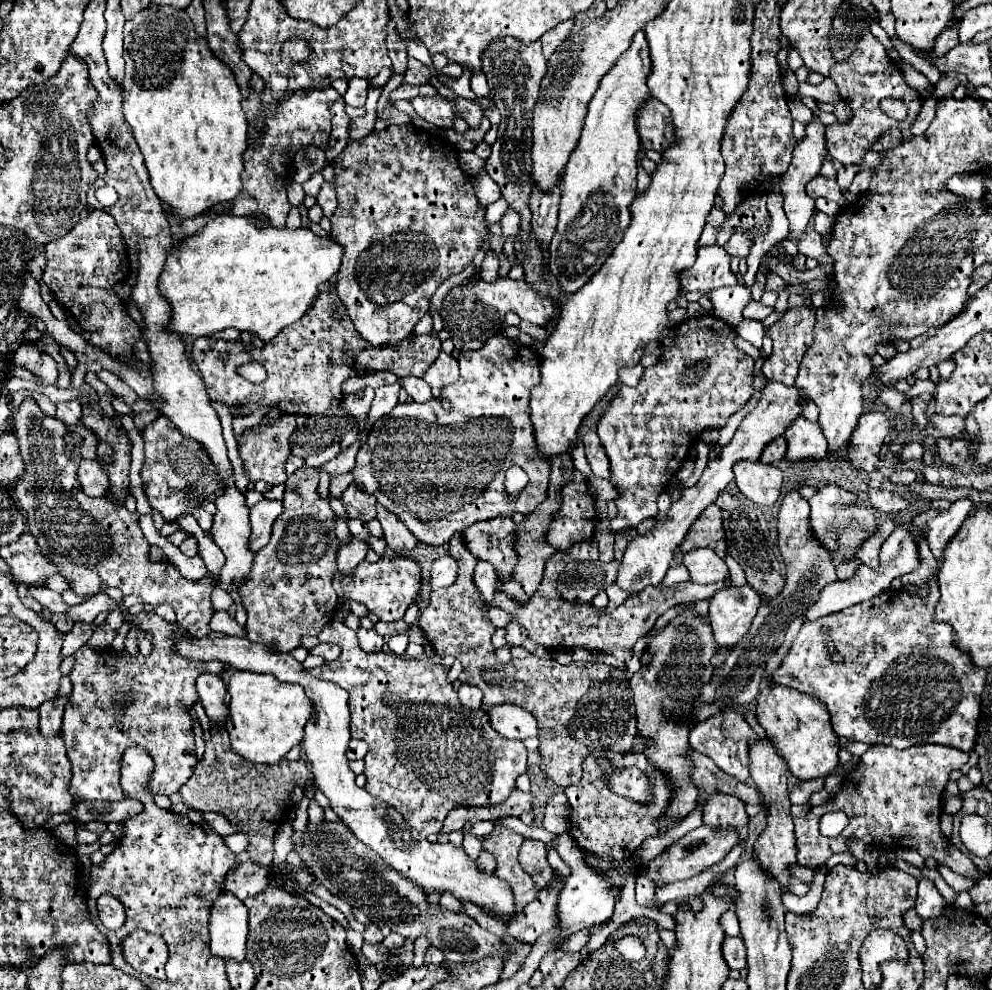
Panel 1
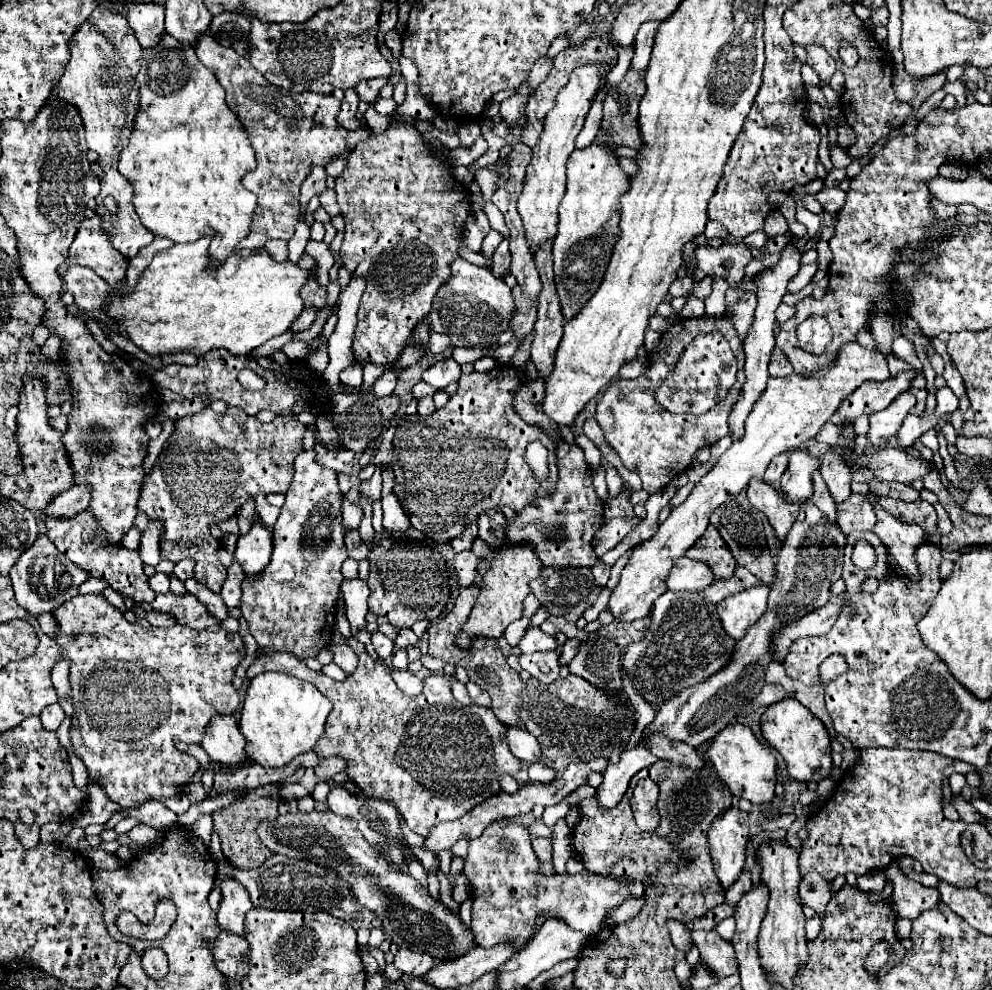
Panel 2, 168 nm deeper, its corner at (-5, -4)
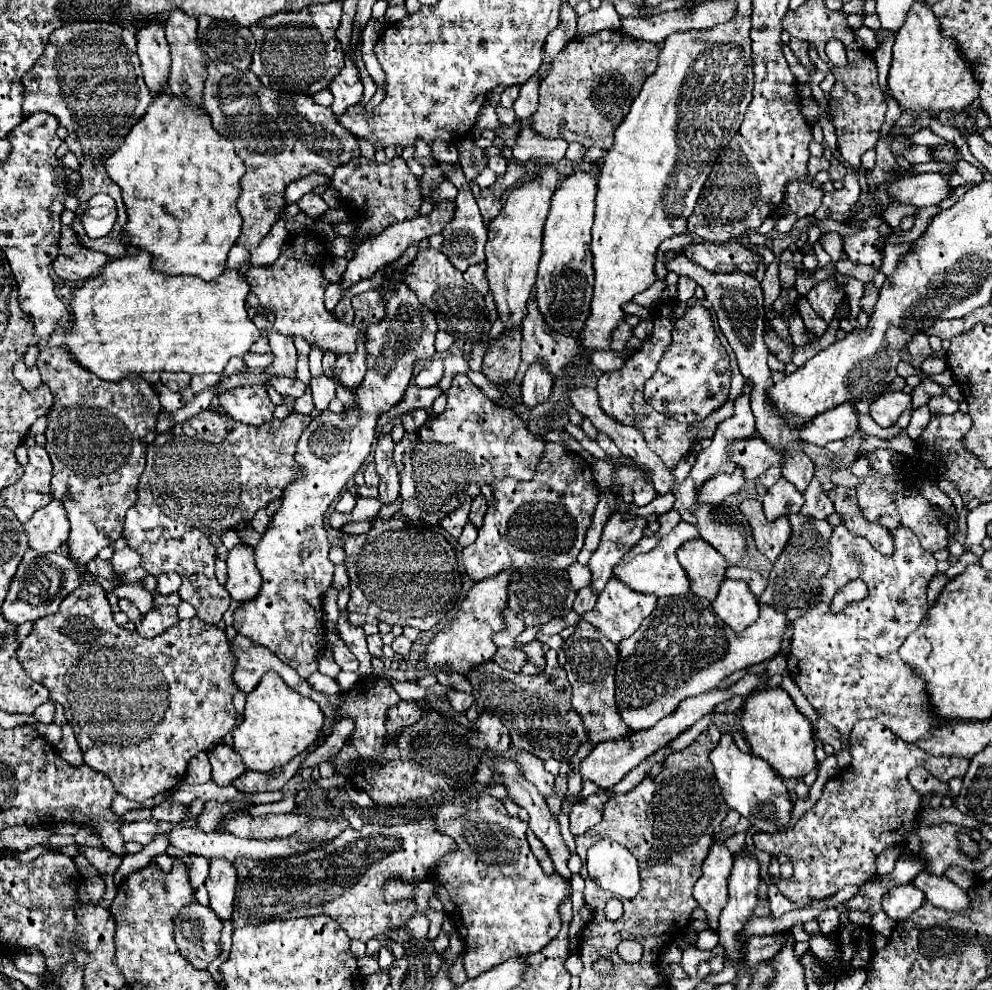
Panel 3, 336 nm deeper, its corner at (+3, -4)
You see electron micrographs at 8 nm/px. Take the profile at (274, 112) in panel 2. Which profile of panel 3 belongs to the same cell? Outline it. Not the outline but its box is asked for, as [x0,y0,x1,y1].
[203,63,359,251]

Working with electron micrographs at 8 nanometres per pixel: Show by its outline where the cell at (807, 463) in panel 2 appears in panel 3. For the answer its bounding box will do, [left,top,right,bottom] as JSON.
[763,477,803,521]

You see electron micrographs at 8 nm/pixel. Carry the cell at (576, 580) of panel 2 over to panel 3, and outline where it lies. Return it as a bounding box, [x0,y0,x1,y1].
[507,567,575,629]

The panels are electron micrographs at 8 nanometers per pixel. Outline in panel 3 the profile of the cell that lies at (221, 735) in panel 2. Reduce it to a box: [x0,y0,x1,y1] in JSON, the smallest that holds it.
[209,743,245,787]

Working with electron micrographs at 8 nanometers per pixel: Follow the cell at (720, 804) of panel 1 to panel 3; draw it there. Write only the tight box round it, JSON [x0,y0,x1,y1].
[693,839,733,931]

